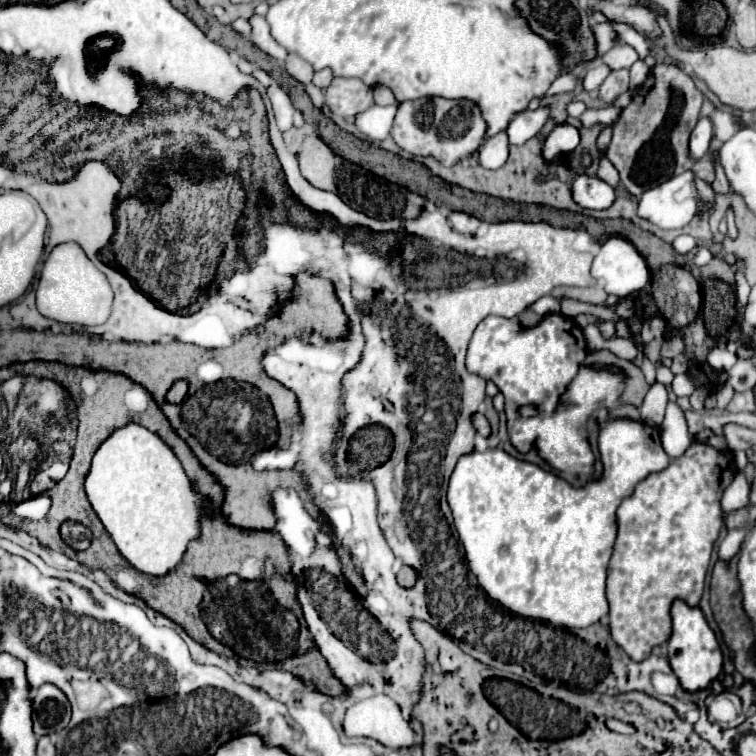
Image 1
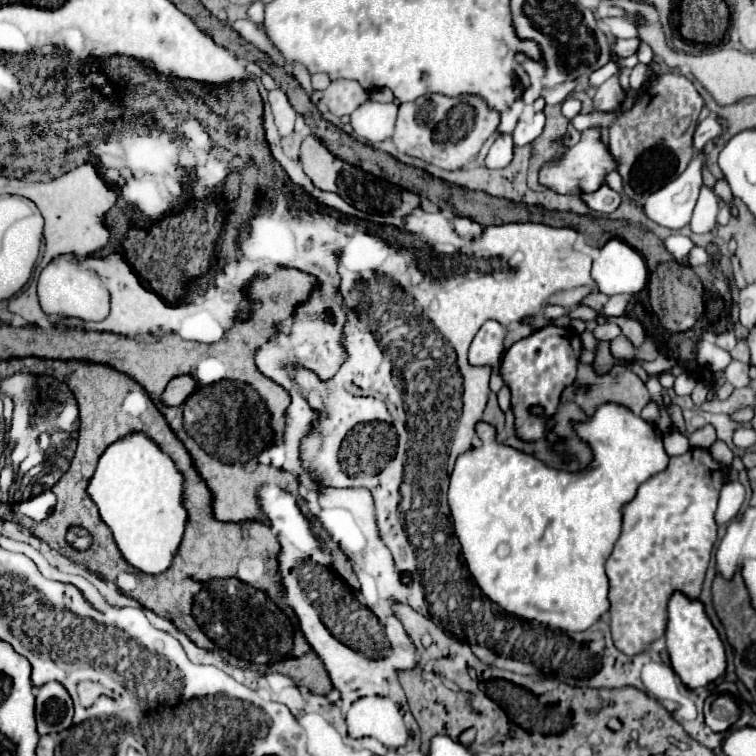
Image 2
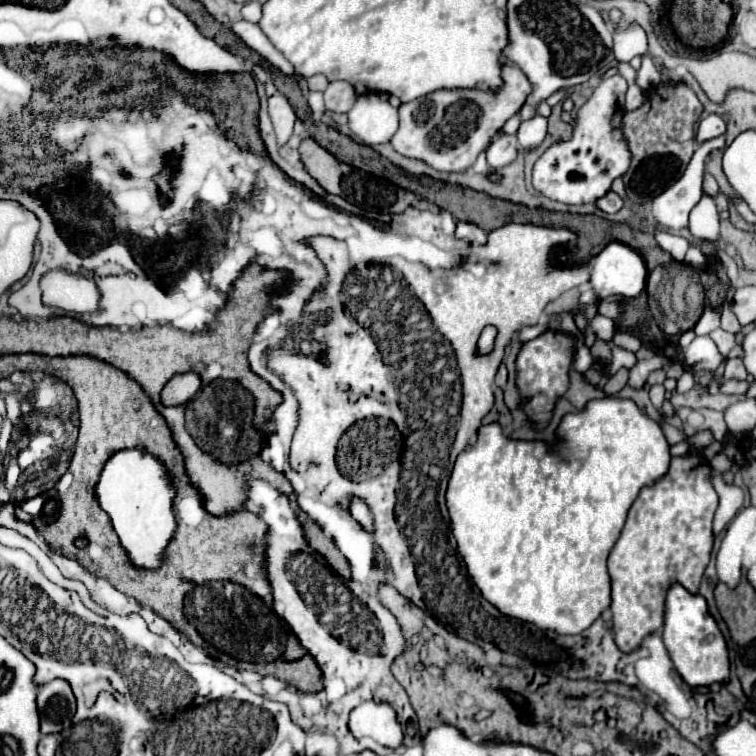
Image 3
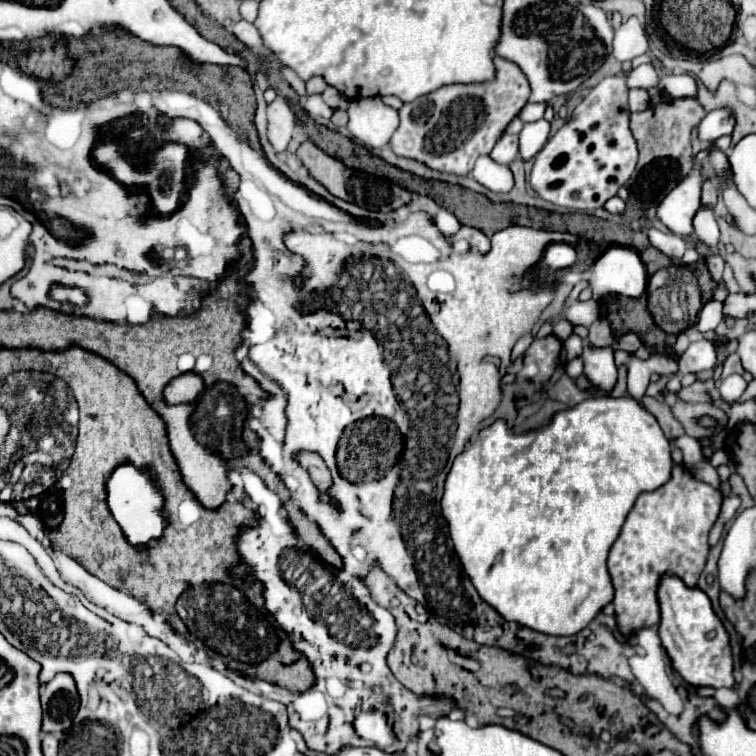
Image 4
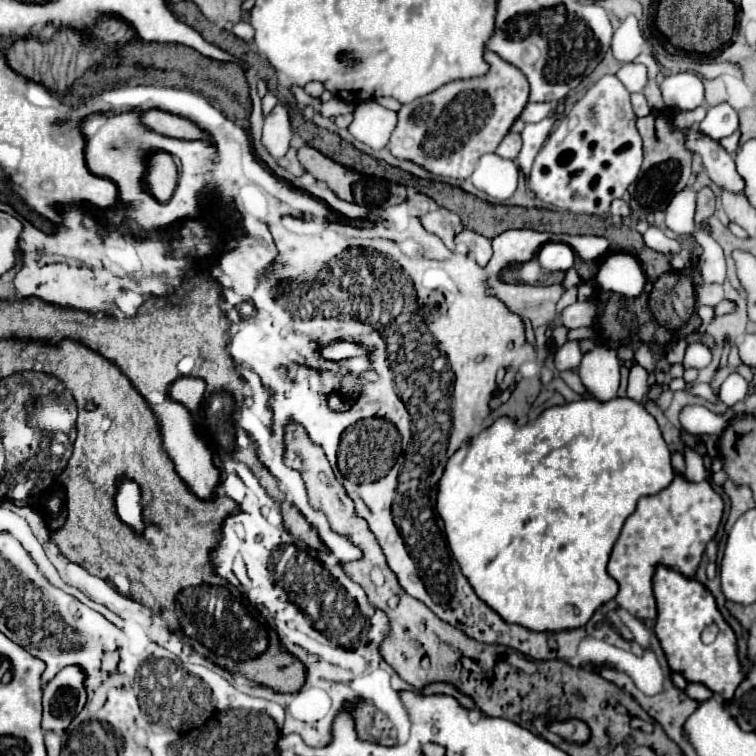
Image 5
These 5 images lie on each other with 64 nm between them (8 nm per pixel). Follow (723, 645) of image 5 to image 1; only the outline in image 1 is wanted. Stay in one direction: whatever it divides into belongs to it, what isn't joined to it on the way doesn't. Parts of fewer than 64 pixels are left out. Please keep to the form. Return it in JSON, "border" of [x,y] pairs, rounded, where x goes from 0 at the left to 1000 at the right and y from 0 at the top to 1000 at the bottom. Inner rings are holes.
{"border":[[[902,794],[889,799],[889,841],[884,847],[884,870],[889,889],[899,899],[899,907],[907,915],[923,915],[937,910],[955,886],[955,860],[939,833],[926,804],[913,804]]]}

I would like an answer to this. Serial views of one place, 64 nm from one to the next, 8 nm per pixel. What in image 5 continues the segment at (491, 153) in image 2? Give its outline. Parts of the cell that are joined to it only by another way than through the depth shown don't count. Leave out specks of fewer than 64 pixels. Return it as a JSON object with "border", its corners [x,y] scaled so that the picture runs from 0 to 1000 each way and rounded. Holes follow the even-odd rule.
{"border":[[[672,177],[672,180],[661,188],[661,193],[659,193],[656,204],[659,204],[659,206],[664,206],[664,209],[683,212],[683,206],[685,206],[685,201],[688,201],[688,193],[690,193],[688,177]]]}

